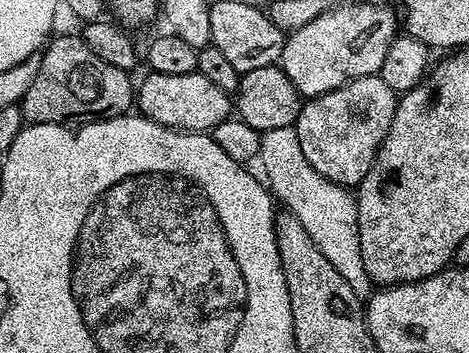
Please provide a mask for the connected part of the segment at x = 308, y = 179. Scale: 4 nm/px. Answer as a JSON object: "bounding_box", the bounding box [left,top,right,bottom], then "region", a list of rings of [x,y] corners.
{"bounding_box":[258,127,374,299],"region":[[[278,127],[274,131],[261,133],[260,139],[258,161],[264,164],[263,176],[273,198],[287,212],[294,214],[302,227],[306,227],[310,239],[314,239],[318,246],[318,251],[322,251],[322,255],[326,255],[327,261],[337,269],[338,275],[342,275],[342,279],[350,283],[354,295],[361,299],[371,297],[374,286],[362,263],[355,196],[345,186],[318,175],[318,171],[310,167],[306,155],[302,155],[302,146],[298,143],[295,128]]]}

